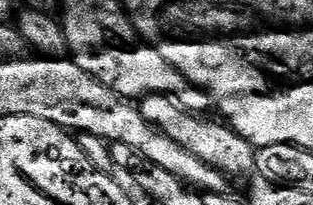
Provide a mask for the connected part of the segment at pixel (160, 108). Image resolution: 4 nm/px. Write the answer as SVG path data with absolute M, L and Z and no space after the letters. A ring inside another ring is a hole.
M147 95L141 100L140 110L153 127L172 137L176 145L188 149L209 167L217 169L228 177L244 175L248 172L251 174L257 168L257 150L247 139L240 137L233 127L223 125L221 122L205 123L202 120L205 118L183 109L171 96Z

